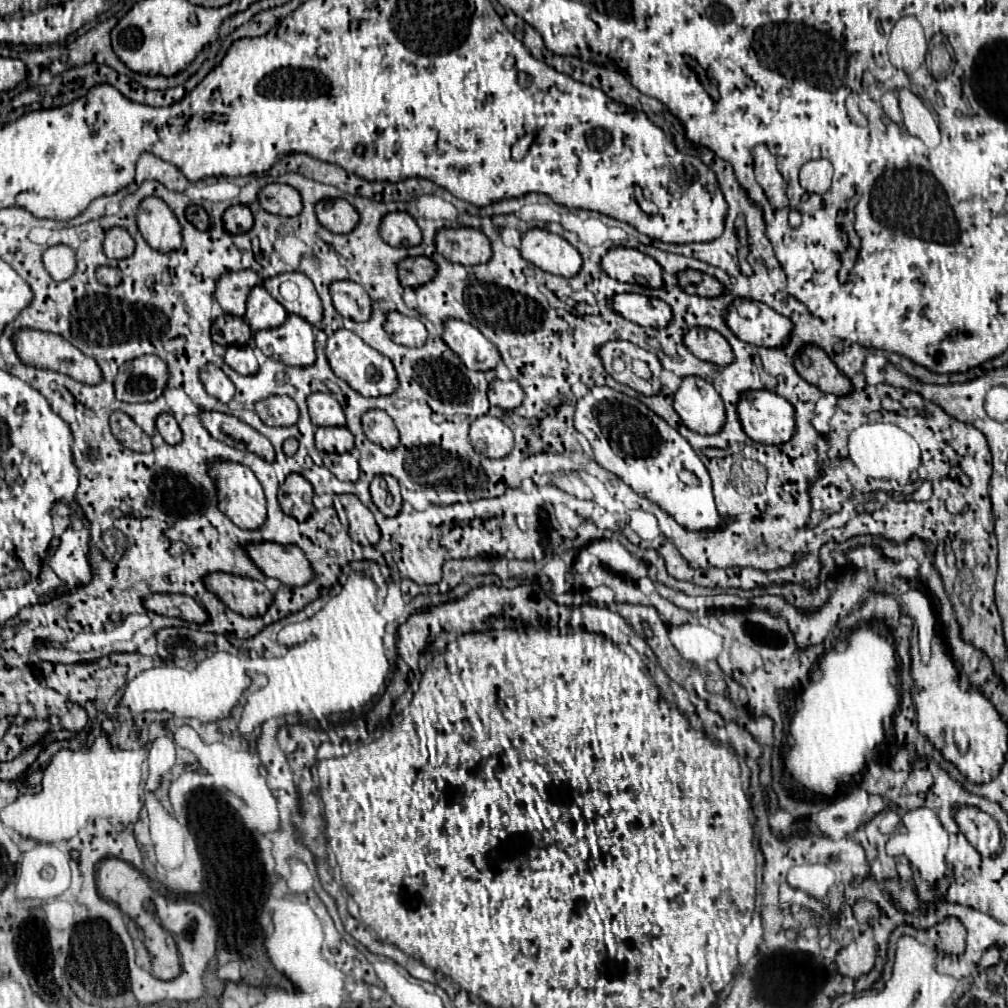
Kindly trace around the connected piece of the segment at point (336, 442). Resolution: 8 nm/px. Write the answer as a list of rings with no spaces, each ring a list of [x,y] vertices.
[[[317,427],[315,445],[325,453],[347,453],[353,449],[353,435],[347,427]]]

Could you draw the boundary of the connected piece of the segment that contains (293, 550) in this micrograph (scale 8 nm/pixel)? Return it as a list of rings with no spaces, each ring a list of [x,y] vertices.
[[[271,541],[247,543],[245,553],[265,577],[275,577],[283,585],[305,585],[313,577],[305,553],[295,545],[279,545]]]

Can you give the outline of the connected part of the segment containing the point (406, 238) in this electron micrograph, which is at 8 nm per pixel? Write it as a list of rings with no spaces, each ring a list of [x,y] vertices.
[[[393,211],[381,219],[379,235],[391,247],[413,247],[421,243],[421,229],[409,213]]]

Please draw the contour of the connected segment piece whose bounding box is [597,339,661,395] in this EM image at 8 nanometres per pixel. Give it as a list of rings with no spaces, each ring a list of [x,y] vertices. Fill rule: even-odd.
[[[607,341],[605,345],[599,347],[599,357],[603,361],[605,371],[619,383],[629,385],[631,389],[643,393],[643,395],[655,395],[661,389],[661,381],[659,381],[659,373],[661,373],[661,365],[659,359],[655,357],[655,353],[645,351],[629,341]],[[633,359],[641,359],[649,365],[651,369],[651,377],[649,379],[641,379],[633,373]]]

